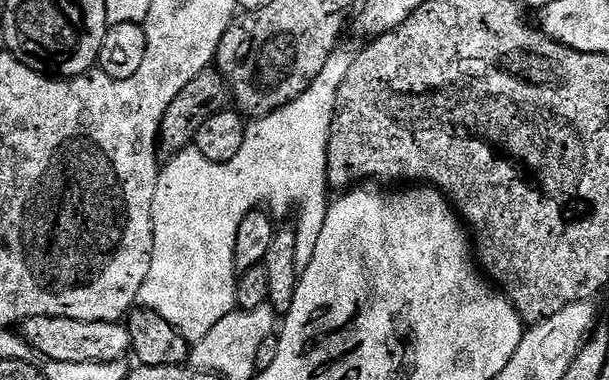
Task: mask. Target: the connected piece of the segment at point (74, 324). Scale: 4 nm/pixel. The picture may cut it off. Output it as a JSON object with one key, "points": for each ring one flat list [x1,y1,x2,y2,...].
{"points":[[36,316,23,320,20,335,34,352,38,351,47,361,102,363,125,357,131,351,130,330,125,323,80,322,76,318]]}

